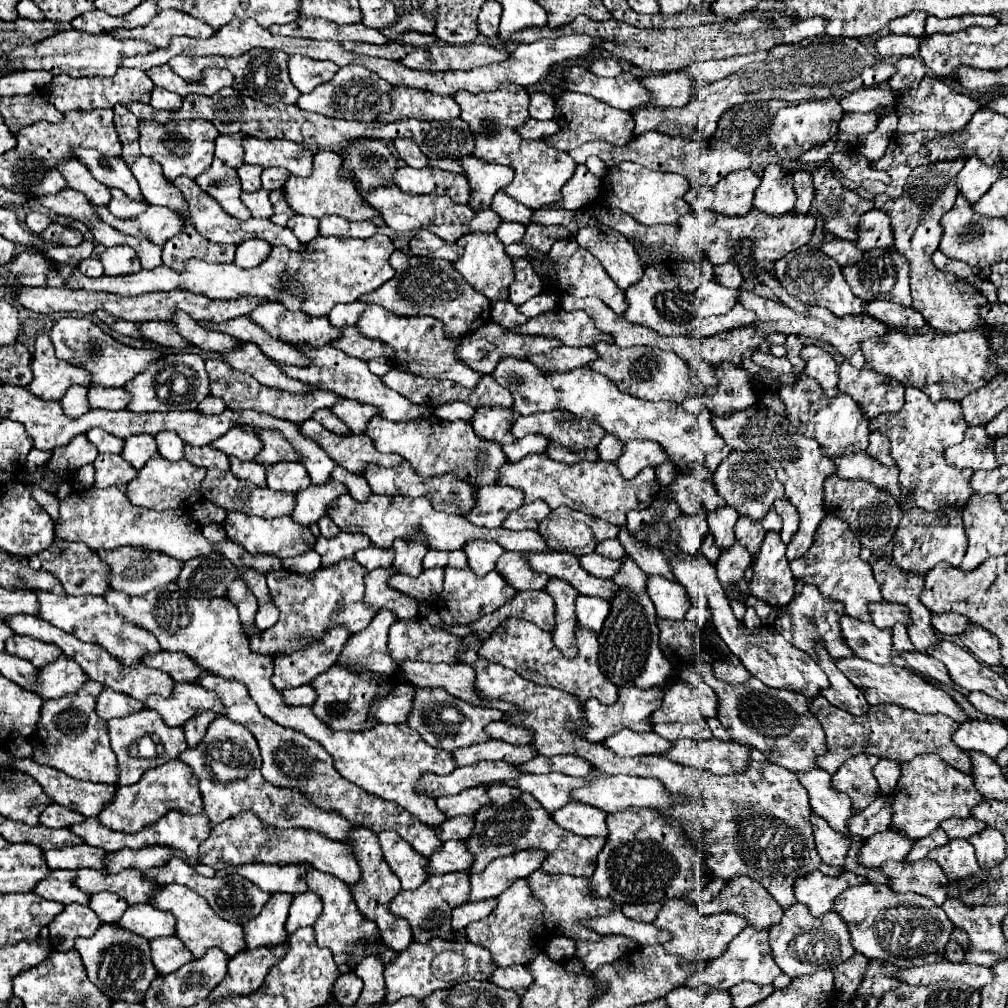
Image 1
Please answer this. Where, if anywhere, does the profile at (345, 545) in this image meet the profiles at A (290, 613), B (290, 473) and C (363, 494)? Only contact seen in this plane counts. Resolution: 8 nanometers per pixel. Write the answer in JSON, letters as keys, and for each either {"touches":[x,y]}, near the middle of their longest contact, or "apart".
{"A":{"touches":[336,561]},"B":"apart","C":"apart"}

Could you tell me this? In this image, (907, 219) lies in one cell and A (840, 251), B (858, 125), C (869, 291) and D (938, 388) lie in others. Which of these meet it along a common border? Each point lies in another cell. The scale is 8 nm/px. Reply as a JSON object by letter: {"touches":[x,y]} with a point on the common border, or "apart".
{"A":"apart","B":"apart","C":{"touches":[908,272]},"D":{"touches":[955,332]}}

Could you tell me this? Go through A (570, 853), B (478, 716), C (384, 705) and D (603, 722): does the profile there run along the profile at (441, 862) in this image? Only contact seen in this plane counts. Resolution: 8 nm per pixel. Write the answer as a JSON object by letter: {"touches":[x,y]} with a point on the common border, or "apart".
{"A":{"touches":[471,853]},"B":"apart","C":"apart","D":"apart"}

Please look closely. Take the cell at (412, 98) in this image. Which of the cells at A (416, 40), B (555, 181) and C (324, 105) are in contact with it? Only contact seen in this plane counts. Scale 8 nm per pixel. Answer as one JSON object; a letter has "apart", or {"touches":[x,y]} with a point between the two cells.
{"A":"apart","B":{"touches":[458,104]},"C":{"touches":[391,104]}}

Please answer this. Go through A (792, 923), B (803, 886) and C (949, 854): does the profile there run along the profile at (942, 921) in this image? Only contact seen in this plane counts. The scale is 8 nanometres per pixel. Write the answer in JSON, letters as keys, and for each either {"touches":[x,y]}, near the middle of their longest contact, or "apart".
{"A":{"touches":[848,928]},"B":{"touches":[846,890]},"C":"apart"}

